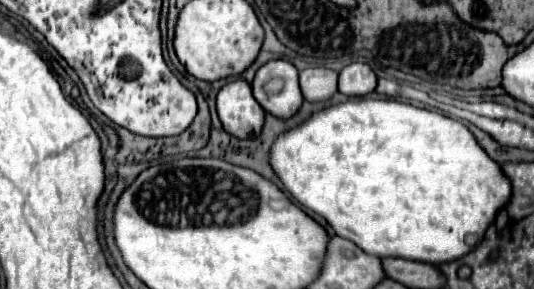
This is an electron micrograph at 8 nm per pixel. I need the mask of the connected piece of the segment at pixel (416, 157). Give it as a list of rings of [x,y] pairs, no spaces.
[[[352,98],[342,104],[334,104],[322,110],[312,112],[310,118],[306,118],[300,126],[290,128],[282,132],[272,148],[270,148],[270,166],[274,174],[282,180],[286,190],[306,208],[322,216],[338,236],[348,238],[356,246],[360,246],[368,254],[376,254],[380,258],[384,256],[396,256],[396,258],[406,258],[406,260],[418,260],[418,262],[430,262],[430,264],[442,264],[442,262],[452,262],[464,256],[466,252],[474,250],[476,244],[482,240],[486,228],[494,220],[496,212],[508,202],[510,198],[510,182],[504,176],[502,168],[490,160],[490,156],[478,146],[476,138],[472,132],[454,118],[448,118],[440,112],[432,112],[426,108],[416,108],[412,104],[396,102],[396,100],[374,100],[374,98]]]

